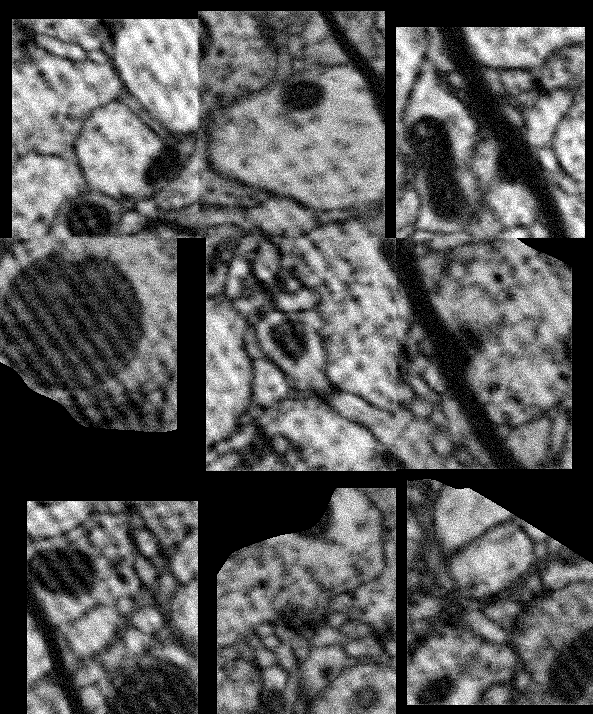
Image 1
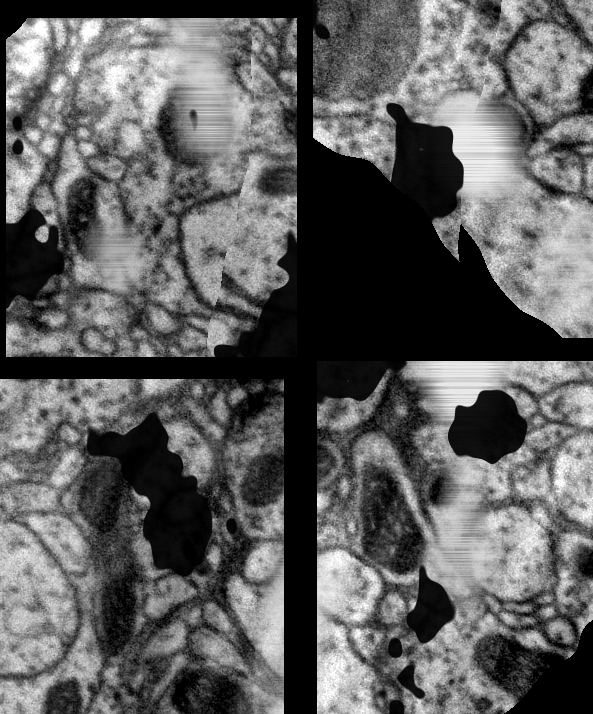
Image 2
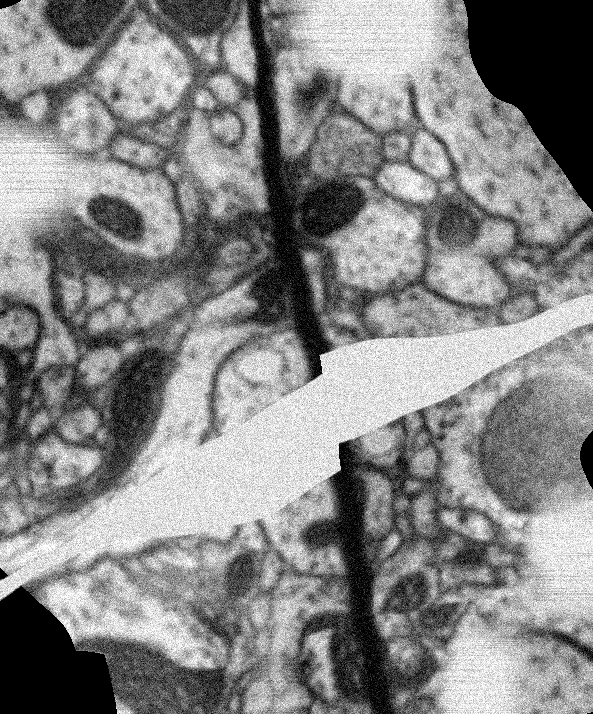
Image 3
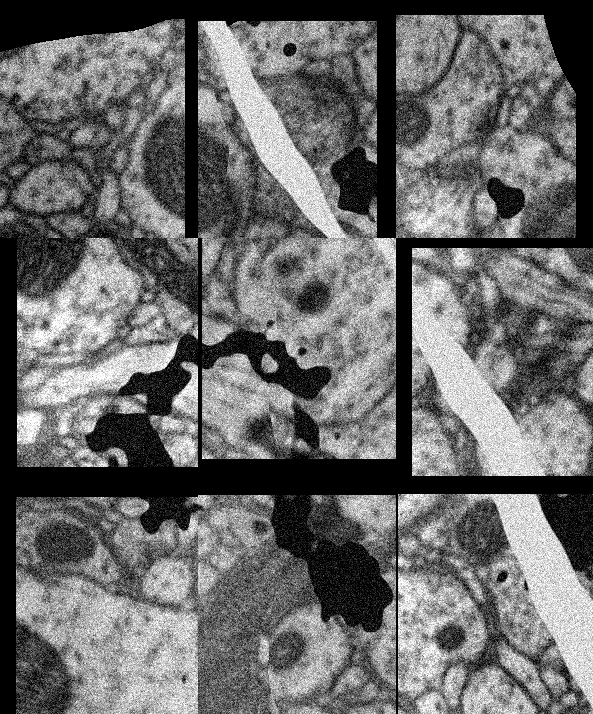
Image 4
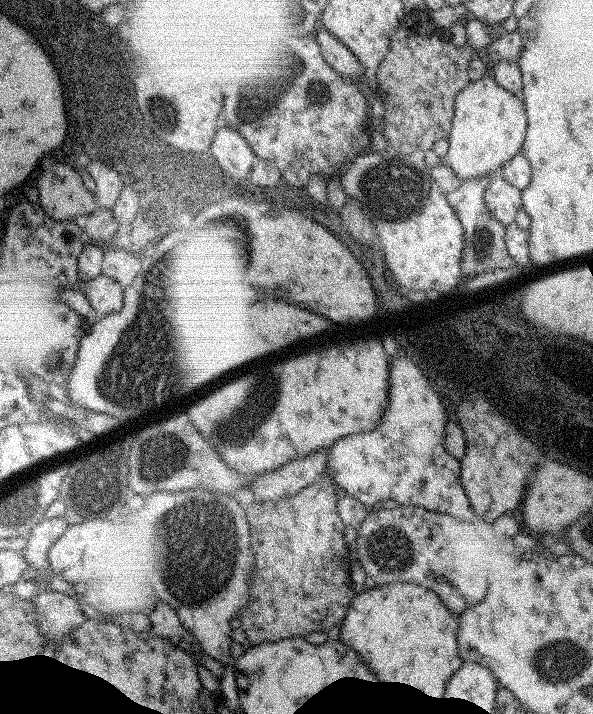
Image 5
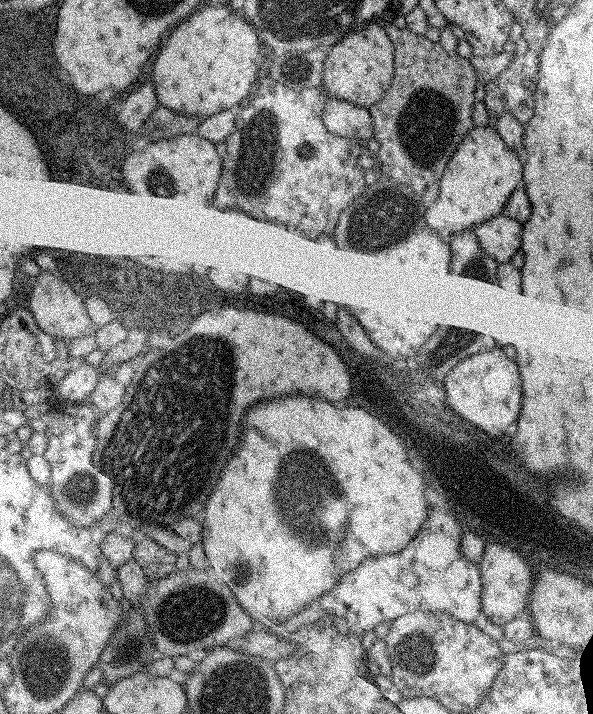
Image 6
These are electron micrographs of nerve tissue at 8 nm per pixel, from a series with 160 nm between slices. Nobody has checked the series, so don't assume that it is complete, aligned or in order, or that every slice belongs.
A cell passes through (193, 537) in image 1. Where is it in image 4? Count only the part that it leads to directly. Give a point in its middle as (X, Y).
(168, 579)

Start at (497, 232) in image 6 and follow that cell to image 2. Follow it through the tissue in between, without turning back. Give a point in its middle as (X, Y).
(574, 129)

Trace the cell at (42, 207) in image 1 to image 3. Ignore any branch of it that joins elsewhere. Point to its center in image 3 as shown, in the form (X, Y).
(475, 281)

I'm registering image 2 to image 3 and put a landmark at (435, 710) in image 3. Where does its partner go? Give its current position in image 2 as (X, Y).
(45, 114)

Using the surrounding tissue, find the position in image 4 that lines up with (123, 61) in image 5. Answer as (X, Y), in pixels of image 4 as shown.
(252, 677)

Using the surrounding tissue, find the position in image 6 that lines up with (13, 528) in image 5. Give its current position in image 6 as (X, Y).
(55, 694)

